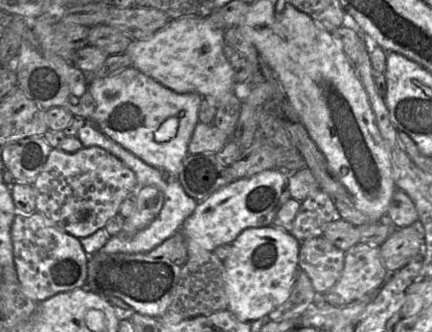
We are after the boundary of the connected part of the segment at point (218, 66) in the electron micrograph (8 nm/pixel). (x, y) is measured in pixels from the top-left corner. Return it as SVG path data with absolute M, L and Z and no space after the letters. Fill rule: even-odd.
M187 16L171 19L166 26L149 38L132 40L124 53L131 58L132 66L172 91L182 94L194 92L201 96L211 96L218 102L229 96L235 85L234 71L224 54L223 46L223 30L211 27L204 17Z

